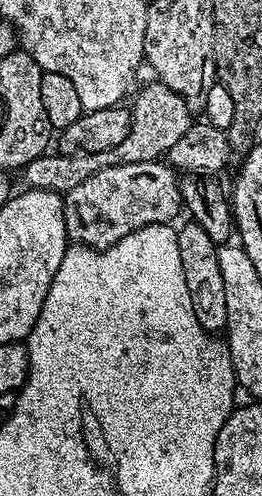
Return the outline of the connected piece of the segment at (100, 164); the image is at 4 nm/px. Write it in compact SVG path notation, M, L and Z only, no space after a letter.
M158 80L151 81L149 87L141 94L137 103L132 103L133 132L127 140L122 140L115 148L107 148L107 152L67 156L56 152L46 152L35 160L28 162L23 168L24 185L30 190L53 190L56 194L66 195L75 184L83 184L87 176L95 176L95 172L103 172L108 166L119 164L139 164L155 162L168 155L171 144L187 132L191 124L191 108L171 88L167 88Z

